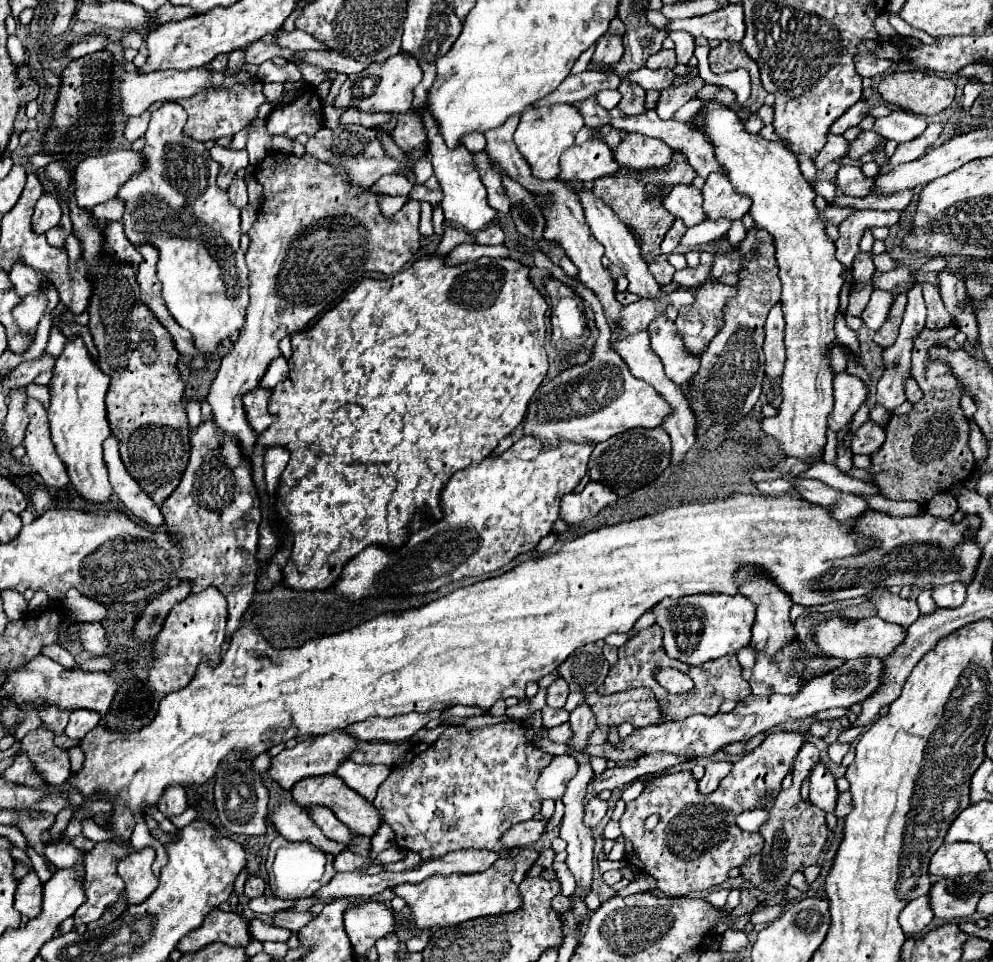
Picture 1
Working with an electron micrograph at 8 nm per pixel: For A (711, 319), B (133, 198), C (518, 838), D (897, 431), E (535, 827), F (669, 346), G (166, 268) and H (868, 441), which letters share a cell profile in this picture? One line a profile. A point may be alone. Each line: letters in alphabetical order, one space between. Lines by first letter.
A
B G
C E
D
F
H

